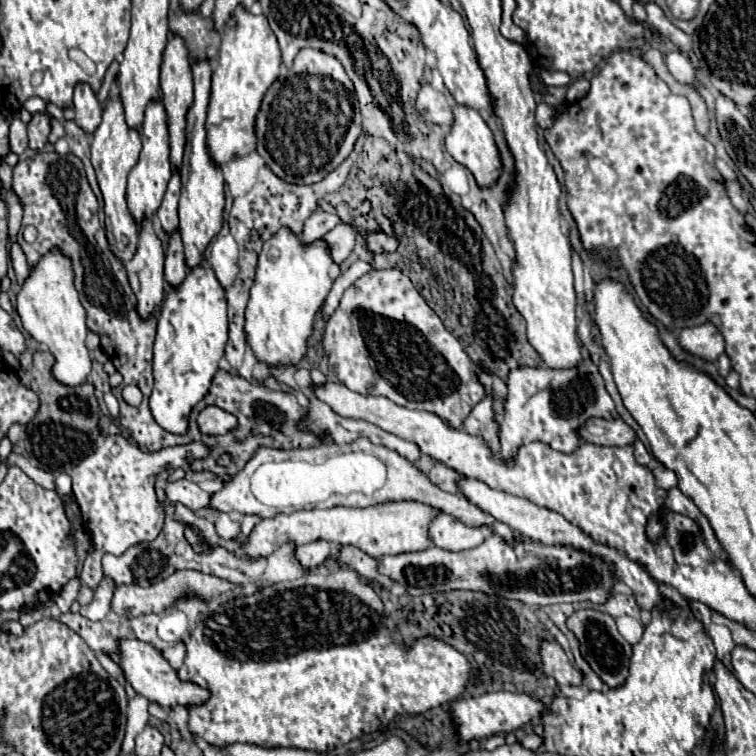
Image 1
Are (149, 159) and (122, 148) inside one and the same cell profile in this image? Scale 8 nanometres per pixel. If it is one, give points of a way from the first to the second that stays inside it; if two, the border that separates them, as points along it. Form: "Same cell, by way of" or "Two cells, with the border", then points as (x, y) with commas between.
Two cells, with the border (138, 224), (128, 206), (127, 187), (129, 173), (137, 164), (141, 154), (142, 139), (140, 128)

